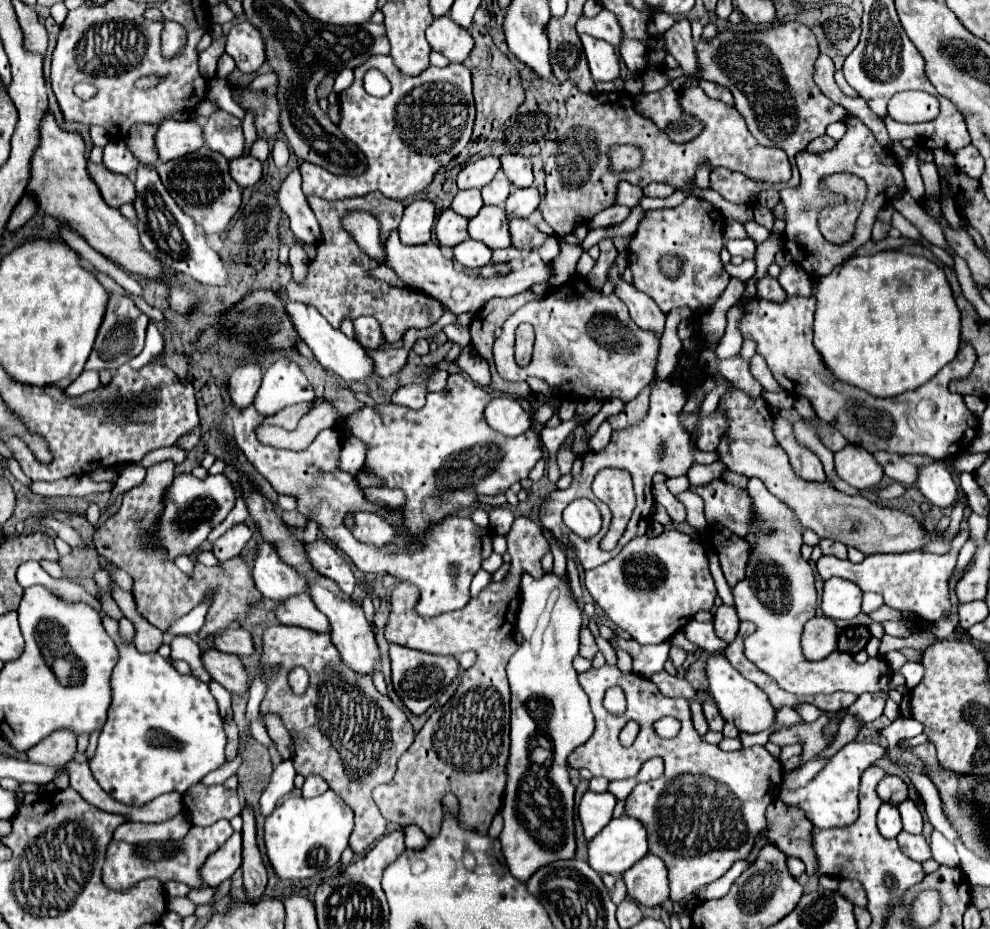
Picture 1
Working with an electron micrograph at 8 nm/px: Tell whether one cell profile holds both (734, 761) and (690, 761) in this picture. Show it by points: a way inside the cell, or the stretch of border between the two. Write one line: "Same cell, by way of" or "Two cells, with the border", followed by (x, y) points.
Same cell, by way of (730, 769)

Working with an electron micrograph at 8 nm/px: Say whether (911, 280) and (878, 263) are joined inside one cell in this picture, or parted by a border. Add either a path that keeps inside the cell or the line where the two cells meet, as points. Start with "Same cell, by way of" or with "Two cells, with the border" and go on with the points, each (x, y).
Same cell, by way of (895, 270)

